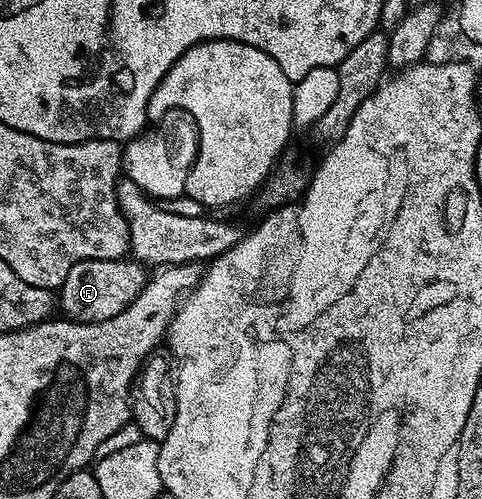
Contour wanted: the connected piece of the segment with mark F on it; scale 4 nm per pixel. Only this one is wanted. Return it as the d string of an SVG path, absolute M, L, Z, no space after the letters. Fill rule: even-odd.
M131 257L123 259L91 259L78 261L66 281L58 288L58 307L67 318L77 323L97 323L110 317L118 317L142 293L150 275L145 264L136 262Z

